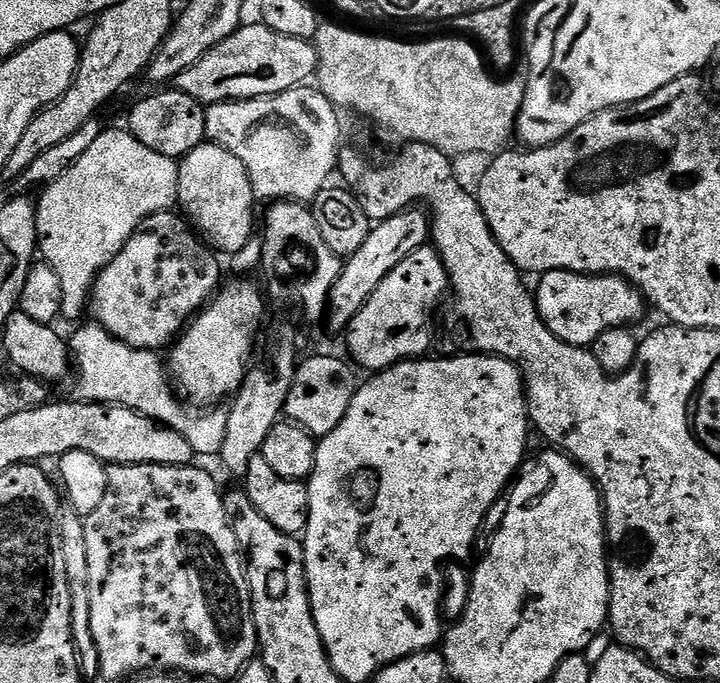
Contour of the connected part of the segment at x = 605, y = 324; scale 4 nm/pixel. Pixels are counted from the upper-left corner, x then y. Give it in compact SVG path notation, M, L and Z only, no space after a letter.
M546 272L539 280L540 285L535 285L534 295L540 317L558 339L579 348L588 348L599 336L606 334L606 330L635 325L635 320L643 314L644 306L646 307L646 300L640 289L619 274L593 276L586 272Z

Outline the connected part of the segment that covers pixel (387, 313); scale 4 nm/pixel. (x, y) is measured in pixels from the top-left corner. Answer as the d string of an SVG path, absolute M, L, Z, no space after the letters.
M435 247L419 248L406 262L398 262L398 266L378 282L378 290L370 294L366 306L358 310L347 329L351 359L361 369L383 370L404 360L427 357L432 348L432 315L449 288L448 272Z

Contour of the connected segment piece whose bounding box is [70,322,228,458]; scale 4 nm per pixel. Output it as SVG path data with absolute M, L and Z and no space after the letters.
M81 323L81 328L70 336L70 356L74 361L74 372L80 375L80 381L76 384L80 391L77 392L79 399L93 404L126 406L159 424L178 430L178 434L182 434L186 442L190 442L197 457L219 457L222 442L226 442L227 411L201 410L199 407L189 406L174 391L169 369L165 361L163 364L159 360L156 352L132 348L126 342L114 339L101 324L87 323Z

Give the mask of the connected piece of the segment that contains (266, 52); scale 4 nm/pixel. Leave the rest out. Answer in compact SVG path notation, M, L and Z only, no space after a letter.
M263 22L245 23L226 42L218 42L190 70L182 70L174 81L175 91L194 98L199 104L221 104L227 100L257 100L299 88L319 71L316 45L309 40L286 37Z

